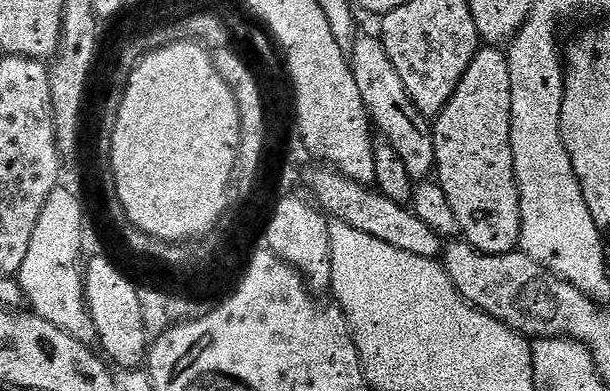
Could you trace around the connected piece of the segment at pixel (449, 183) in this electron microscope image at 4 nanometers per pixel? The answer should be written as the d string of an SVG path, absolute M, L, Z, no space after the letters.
M483 48L475 55L475 59L469 64L461 84L456 88L455 94L449 100L449 104L434 119L433 133L435 136L435 170L437 171L437 181L445 192L453 212L457 216L457 224L462 237L467 237L467 246L473 250L480 250L482 254L510 254L519 246L521 236L521 204L519 203L519 185L515 179L515 157L511 147L511 77L509 76L509 64L506 53L499 48Z

